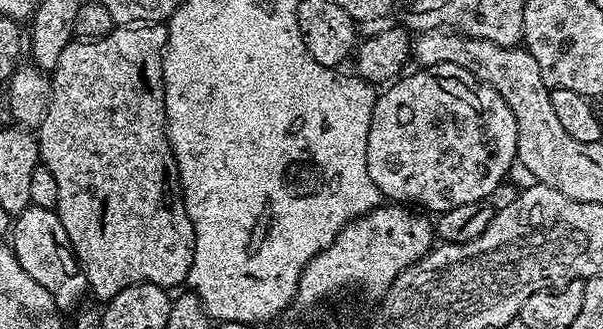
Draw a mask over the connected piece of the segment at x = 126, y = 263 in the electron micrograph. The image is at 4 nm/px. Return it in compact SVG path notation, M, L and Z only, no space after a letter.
M144 24L141 26L118 26L99 40L75 39L60 54L60 62L54 68L50 82L51 94L43 122L36 129L38 155L41 167L52 170L56 187L60 190L57 213L68 234L68 242L86 275L86 286L95 292L102 302L108 301L120 290L133 284L155 284L167 290L174 290L177 284L185 285L190 278L192 258L196 250L194 227L188 218L188 210L182 201L182 188L178 184L178 167L166 133L166 103L164 102L164 78L162 77L162 53L166 51L166 24Z

